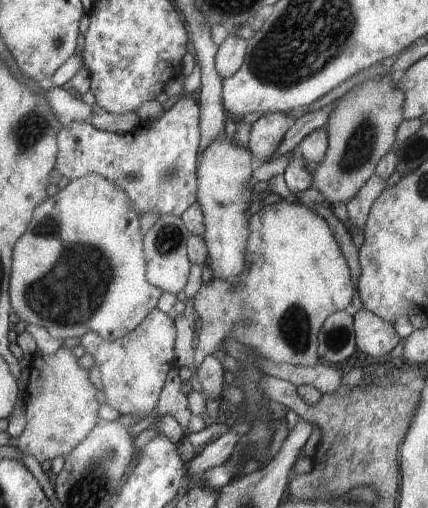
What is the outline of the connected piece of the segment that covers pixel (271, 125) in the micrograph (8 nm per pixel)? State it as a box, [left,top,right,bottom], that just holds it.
[248,112,293,164]

